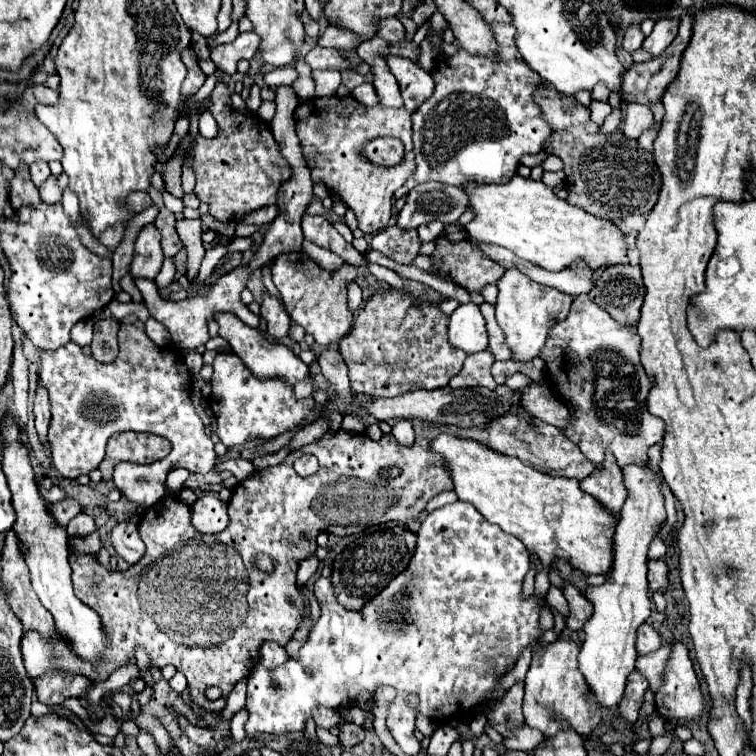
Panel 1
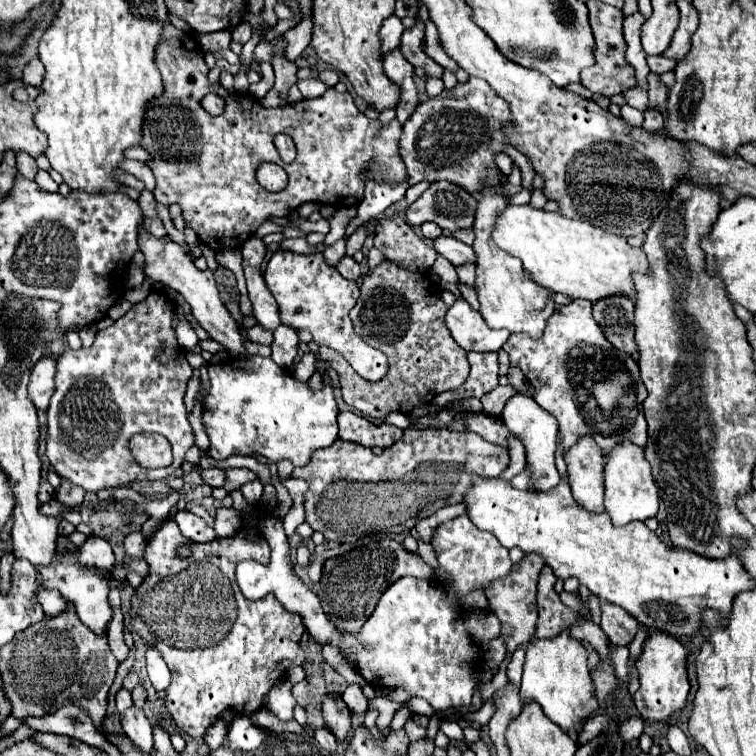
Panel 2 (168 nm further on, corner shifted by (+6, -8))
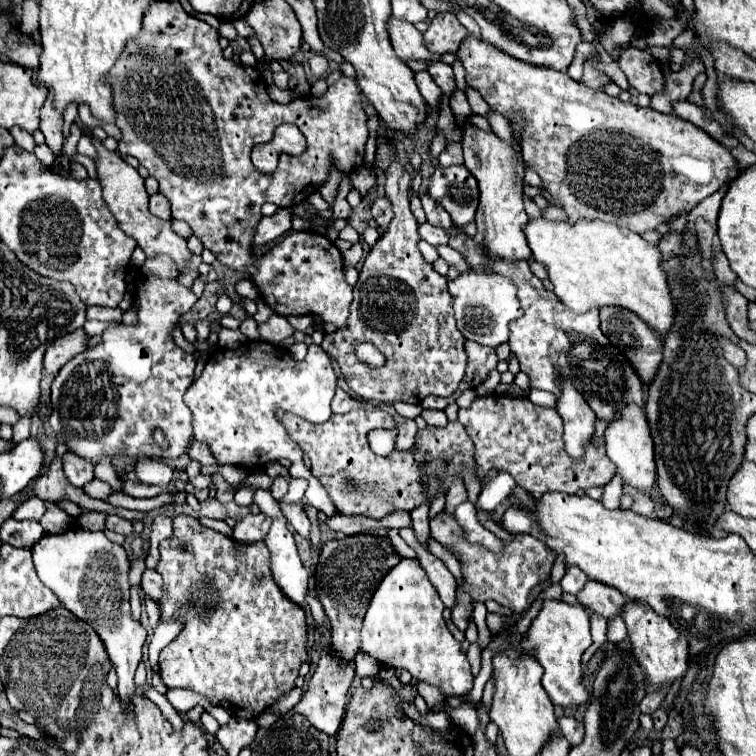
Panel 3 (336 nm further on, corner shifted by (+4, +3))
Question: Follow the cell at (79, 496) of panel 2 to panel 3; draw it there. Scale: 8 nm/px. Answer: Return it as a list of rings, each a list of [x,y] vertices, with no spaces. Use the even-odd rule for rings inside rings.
[[[66,452],[62,456],[62,462],[64,462],[64,474],[72,486],[84,488],[84,484],[88,484],[94,478],[92,474],[94,466],[88,464],[88,460],[80,460],[78,456],[72,456],[72,452]]]

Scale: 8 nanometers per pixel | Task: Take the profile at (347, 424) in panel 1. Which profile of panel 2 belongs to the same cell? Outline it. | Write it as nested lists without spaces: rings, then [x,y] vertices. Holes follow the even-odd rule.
[[[352,411],[338,413],[338,429],[340,429],[338,435],[344,441],[354,441],[364,447],[386,449],[396,443],[398,439],[402,439],[402,429],[385,422],[376,425],[370,419],[356,415]]]

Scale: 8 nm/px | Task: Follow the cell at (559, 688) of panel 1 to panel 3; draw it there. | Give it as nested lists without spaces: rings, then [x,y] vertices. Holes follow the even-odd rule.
[[[546,600],[538,616],[532,620],[530,630],[524,634],[520,646],[530,654],[542,668],[542,686],[548,692],[548,698],[564,708],[582,706],[588,702],[590,692],[582,678],[582,654],[592,644],[590,618],[582,606],[570,606],[560,600]]]

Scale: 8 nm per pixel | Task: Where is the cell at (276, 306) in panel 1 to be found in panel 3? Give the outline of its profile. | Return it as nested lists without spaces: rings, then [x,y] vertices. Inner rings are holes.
[[[280,208],[274,216],[270,218],[262,218],[258,222],[258,228],[254,232],[254,238],[252,238],[252,246],[260,248],[272,240],[276,240],[280,234],[288,232],[290,230],[290,224],[292,224],[292,216],[290,216],[290,210],[288,208]]]

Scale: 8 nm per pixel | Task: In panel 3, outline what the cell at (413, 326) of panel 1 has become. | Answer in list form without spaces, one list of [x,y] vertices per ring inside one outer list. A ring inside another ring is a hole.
[[[388,142],[376,150],[376,166],[388,172],[386,196],[392,202],[394,218],[362,264],[350,304],[348,328],[324,334],[322,350],[340,364],[348,386],[360,400],[420,404],[430,394],[450,396],[464,378],[468,356],[464,336],[452,316],[452,298],[446,288],[446,278],[420,256],[418,222],[410,210],[410,176],[396,162],[396,152]],[[354,340],[376,344],[386,354],[384,368],[360,364],[352,350]]]

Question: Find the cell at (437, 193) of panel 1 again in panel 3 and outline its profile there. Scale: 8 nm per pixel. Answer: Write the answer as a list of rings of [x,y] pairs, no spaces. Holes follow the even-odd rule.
[[[464,164],[436,168],[430,176],[428,196],[452,216],[454,224],[464,226],[474,220],[478,208],[478,184]]]

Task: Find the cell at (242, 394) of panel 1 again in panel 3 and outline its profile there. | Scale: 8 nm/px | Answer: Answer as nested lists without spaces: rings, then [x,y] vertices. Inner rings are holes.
[[[256,340],[242,344],[236,350],[216,348],[200,378],[194,380],[184,394],[184,402],[194,416],[194,438],[206,442],[220,464],[261,470],[266,462],[288,458],[291,462],[290,476],[308,480],[305,500],[330,517],[337,514],[332,500],[320,481],[303,464],[304,452],[298,442],[292,440],[276,412],[278,408],[284,408],[308,422],[326,422],[332,416],[330,402],[334,392],[336,374],[332,370],[330,356],[320,346],[308,346],[306,358],[296,362],[286,348]]]

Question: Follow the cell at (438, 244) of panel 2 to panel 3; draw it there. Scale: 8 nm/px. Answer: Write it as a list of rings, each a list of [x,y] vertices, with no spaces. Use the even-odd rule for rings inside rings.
[[[428,222],[420,224],[418,234],[420,234],[420,238],[424,238],[424,240],[426,240],[428,244],[432,244],[432,246],[444,246],[444,244],[448,244],[448,232],[444,232],[442,228],[432,226],[432,224],[428,224]]]

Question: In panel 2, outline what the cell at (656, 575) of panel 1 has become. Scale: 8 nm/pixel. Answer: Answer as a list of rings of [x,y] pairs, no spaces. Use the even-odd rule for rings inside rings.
[[[557,437],[555,463],[561,481],[550,491],[518,491],[510,487],[504,479],[480,479],[474,477],[474,487],[466,493],[464,503],[468,505],[468,517],[480,531],[488,531],[496,535],[496,539],[506,547],[518,547],[524,553],[538,553],[544,557],[546,565],[554,571],[556,579],[576,577],[580,585],[586,585],[592,595],[602,601],[620,605],[630,615],[636,617],[642,625],[656,631],[666,631],[674,637],[694,637],[702,633],[702,611],[714,609],[722,615],[722,623],[730,617],[730,605],[734,597],[742,591],[754,589],[754,579],[750,579],[748,571],[742,567],[738,557],[728,555],[726,559],[706,559],[698,553],[670,547],[660,537],[650,531],[642,521],[632,521],[624,527],[614,527],[608,513],[590,513],[578,503],[574,503],[570,487],[568,487],[567,466],[564,460],[563,447]]]

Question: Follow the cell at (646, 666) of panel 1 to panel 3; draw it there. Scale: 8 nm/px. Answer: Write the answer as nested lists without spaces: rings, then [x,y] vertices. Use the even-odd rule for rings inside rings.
[[[616,616],[616,620],[608,620],[608,642],[622,642],[626,640],[626,624],[620,616]]]

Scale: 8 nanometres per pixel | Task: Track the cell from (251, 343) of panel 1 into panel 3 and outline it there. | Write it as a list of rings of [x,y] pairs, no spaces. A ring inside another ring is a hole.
[[[94,140],[94,146],[98,150],[98,160],[96,160],[96,168],[98,168],[98,180],[102,184],[102,194],[104,194],[104,200],[110,208],[110,212],[114,214],[114,218],[118,220],[120,228],[136,238],[138,246],[144,250],[144,254],[148,258],[154,258],[154,256],[160,256],[160,254],[166,254],[170,256],[178,270],[182,272],[184,268],[190,266],[190,260],[192,260],[192,252],[188,250],[186,246],[186,240],[182,236],[178,236],[174,230],[172,230],[172,222],[166,222],[166,220],[160,220],[156,218],[154,214],[150,214],[148,210],[148,196],[146,196],[146,190],[144,190],[144,178],[136,172],[136,168],[132,168],[130,164],[126,164],[118,152],[110,152],[106,150],[100,140]]]

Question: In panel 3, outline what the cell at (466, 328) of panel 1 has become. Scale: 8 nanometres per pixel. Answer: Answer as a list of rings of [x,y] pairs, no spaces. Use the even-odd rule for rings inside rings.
[[[466,272],[460,274],[456,280],[448,282],[448,290],[452,294],[452,306],[454,306],[454,316],[458,322],[458,330],[464,334],[466,340],[474,340],[484,346],[500,346],[496,342],[508,342],[510,328],[508,324],[516,318],[522,316],[520,302],[516,300],[516,288],[512,280],[500,274],[492,276],[480,276],[480,272]]]

